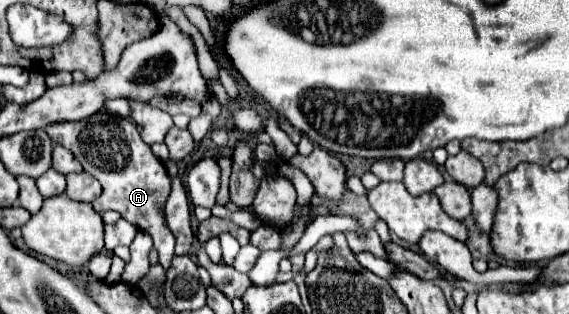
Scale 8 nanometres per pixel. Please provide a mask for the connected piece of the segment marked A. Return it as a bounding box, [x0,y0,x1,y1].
[46,113,174,269]

